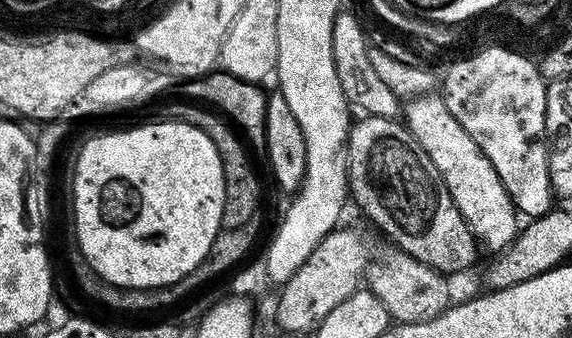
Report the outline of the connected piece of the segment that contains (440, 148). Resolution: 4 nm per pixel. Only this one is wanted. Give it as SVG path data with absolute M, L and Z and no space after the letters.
M434 97L411 99L404 108L404 124L437 168L475 239L492 250L492 253L501 253L514 242L520 232L518 210L504 188L498 172L484 156L474 138L447 110L445 99Z

